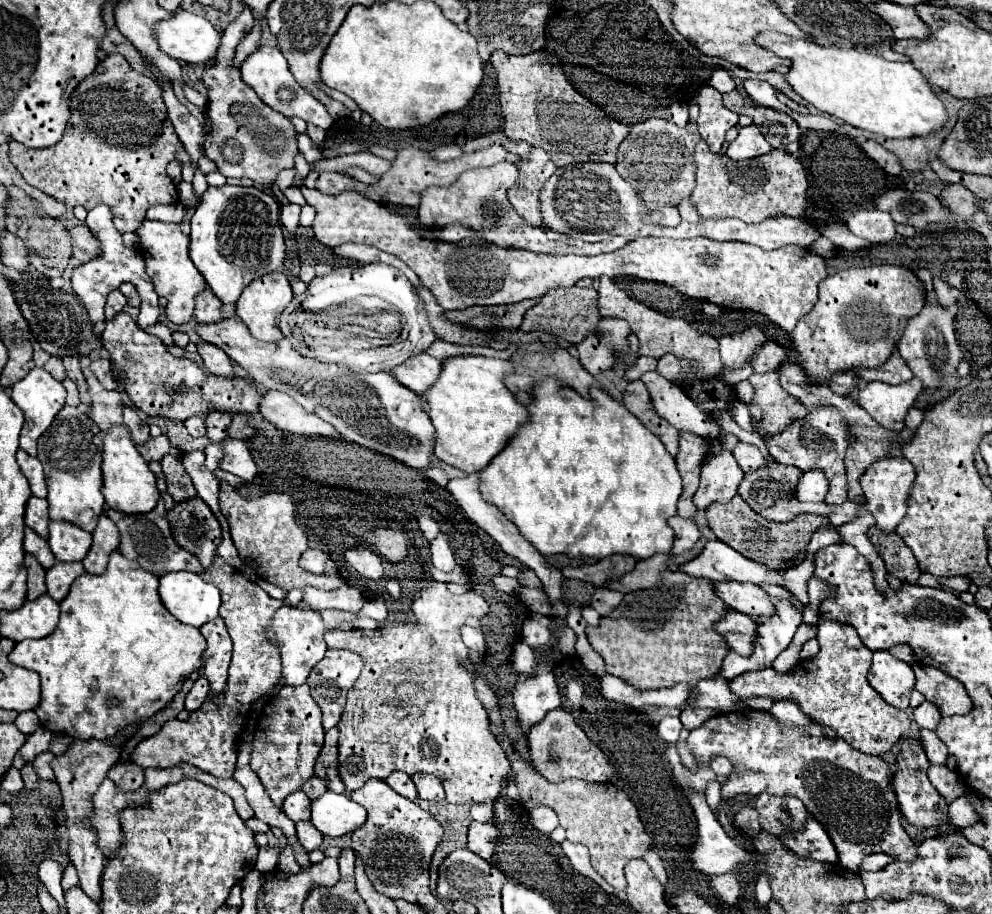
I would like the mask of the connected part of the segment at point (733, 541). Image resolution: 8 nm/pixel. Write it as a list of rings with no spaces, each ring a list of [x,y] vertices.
[[[733,496],[729,504],[711,504],[707,510],[707,522],[709,528],[715,532],[719,540],[735,548],[739,554],[743,554],[749,560],[755,560],[759,564],[765,564],[771,570],[787,570],[791,566],[797,566],[807,556],[807,544],[817,528],[821,528],[825,522],[829,522],[823,516],[817,514],[801,514],[785,524],[777,524],[773,520],[767,520],[753,512],[749,504],[741,496]]]

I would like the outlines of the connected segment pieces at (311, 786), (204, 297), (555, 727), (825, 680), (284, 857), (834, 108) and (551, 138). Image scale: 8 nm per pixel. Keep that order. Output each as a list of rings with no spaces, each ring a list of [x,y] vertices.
[[[313,776],[313,778],[309,778],[309,780],[301,786],[301,790],[309,796],[309,800],[315,800],[315,798],[321,796],[327,788],[325,788],[325,782],[321,782],[317,776]]]
[[[211,288],[201,290],[195,296],[195,318],[197,322],[217,322],[221,320],[221,300],[211,292]]]
[[[563,708],[553,710],[535,726],[535,732],[529,732],[529,754],[531,762],[537,768],[541,776],[545,776],[549,782],[561,782],[567,778],[581,778],[587,782],[615,782],[619,778],[615,766],[609,762],[607,754],[597,748],[595,742],[589,740],[589,736],[577,726],[573,716],[565,712]]]
[[[823,618],[823,622],[819,624],[819,632],[817,632],[817,640],[819,640],[819,654],[813,660],[801,662],[795,670],[787,672],[787,674],[777,674],[773,668],[765,668],[765,670],[751,670],[751,672],[743,672],[741,676],[729,680],[729,688],[735,696],[739,698],[751,698],[751,696],[773,696],[775,700],[783,700],[783,698],[793,698],[797,700],[799,708],[815,722],[819,724],[829,724],[839,738],[843,738],[851,748],[863,752],[863,754],[873,754],[873,756],[881,756],[885,752],[889,752],[893,748],[893,744],[905,736],[909,732],[911,726],[911,718],[907,716],[907,712],[897,710],[889,704],[885,704],[879,694],[869,686],[867,682],[867,672],[869,672],[869,664],[873,658],[873,652],[861,642],[859,634],[855,632],[853,626],[841,624],[841,622],[829,622]]]
[[[287,844],[285,850],[281,852],[277,868],[279,868],[279,870],[285,870],[285,874],[293,874],[293,872],[299,872],[299,870],[301,870],[301,866],[299,866],[297,860],[295,860],[295,850],[293,850],[291,844]]]
[[[771,30],[757,34],[755,42],[781,58],[789,58],[791,68],[785,74],[785,80],[791,88],[819,112],[835,116],[845,124],[885,138],[911,138],[937,132],[947,120],[945,106],[911,62],[889,62],[855,48],[823,48],[809,40],[791,38]]]
[[[549,50],[531,52],[525,56],[493,52],[491,64],[497,72],[507,138],[543,148],[557,166],[575,162],[615,162],[617,146],[627,136],[629,128],[609,118],[601,108],[581,96],[569,84],[555,54]]]

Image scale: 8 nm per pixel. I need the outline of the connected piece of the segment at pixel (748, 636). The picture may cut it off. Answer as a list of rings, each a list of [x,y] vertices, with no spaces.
[[[731,610],[715,624],[715,632],[721,634],[729,644],[729,648],[741,656],[749,656],[753,652],[753,640],[757,636],[755,630],[757,624],[751,616]]]

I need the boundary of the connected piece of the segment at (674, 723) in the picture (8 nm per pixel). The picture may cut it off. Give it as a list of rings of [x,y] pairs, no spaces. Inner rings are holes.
[[[663,718],[657,726],[657,732],[667,744],[675,744],[679,740],[681,728],[683,728],[683,724],[679,718]]]

